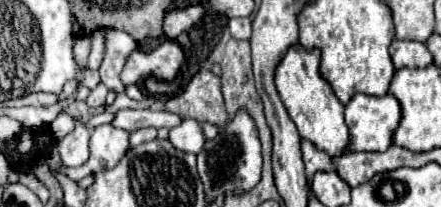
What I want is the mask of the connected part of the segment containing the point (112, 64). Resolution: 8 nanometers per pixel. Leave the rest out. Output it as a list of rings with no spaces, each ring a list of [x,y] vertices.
[[[109,31],[107,33],[107,51],[105,51],[105,59],[99,67],[99,73],[101,73],[101,81],[111,89],[115,91],[117,95],[125,93],[125,85],[121,83],[119,79],[119,73],[125,65],[125,59],[127,55],[135,49],[135,41],[131,35],[123,33],[123,31]]]

